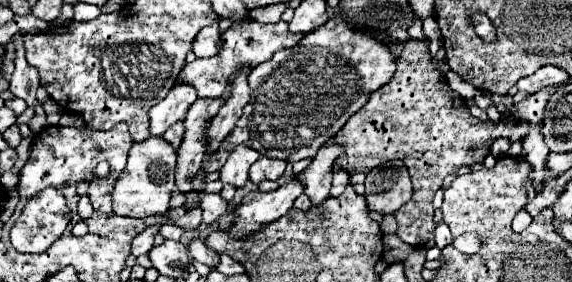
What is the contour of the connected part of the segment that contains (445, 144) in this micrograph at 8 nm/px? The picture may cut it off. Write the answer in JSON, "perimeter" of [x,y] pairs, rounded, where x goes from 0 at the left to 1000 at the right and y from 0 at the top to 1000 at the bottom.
{"perimeter":[[[713,138],[713,160],[703,174],[699,202],[692,202],[692,259],[689,273],[668,301],[661,323],[647,330],[647,351],[640,365],[640,379],[633,379],[633,394],[626,394],[626,408],[615,408],[605,429],[605,450],[598,450],[598,465],[591,465],[591,479],[584,493],[591,493],[591,507],[598,507],[598,550],[587,564],[584,585],[608,599],[612,613],[643,613],[647,599],[661,592],[661,578],[671,578],[678,564],[703,564],[720,621],[720,656],[724,656],[724,691],[720,691],[720,720],[703,727],[692,755],[689,777],[696,784],[696,819],[692,833],[724,876],[738,876],[748,855],[755,855],[755,819],[759,819],[759,741],[755,741],[755,699],[759,684],[773,663],[773,642],[780,621],[787,621],[790,606],[797,606],[804,585],[829,585],[846,567],[855,535],[846,521],[850,507],[860,507],[867,486],[888,486],[895,500],[913,500],[916,479],[923,472],[920,443],[902,436],[899,422],[892,422],[892,436],[885,443],[881,415],[864,436],[864,429],[836,429],[832,415],[825,415],[815,394],[815,358],[794,330],[780,280],[773,266],[766,266],[766,252],[759,245],[759,223],[752,216],[752,188],[748,167],[741,160],[741,145],[734,138]]]}

